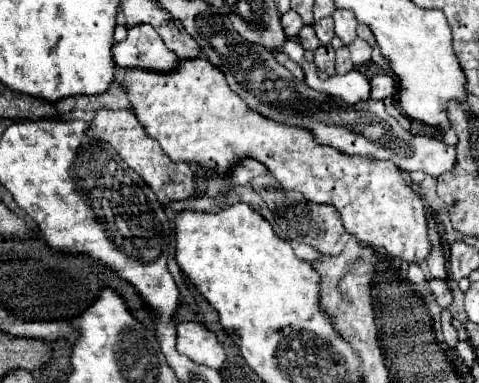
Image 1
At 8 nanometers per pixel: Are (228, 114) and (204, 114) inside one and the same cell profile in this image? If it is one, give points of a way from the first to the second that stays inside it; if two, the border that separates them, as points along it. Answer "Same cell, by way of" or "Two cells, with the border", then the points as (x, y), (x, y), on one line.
Same cell, by way of (216, 111)

